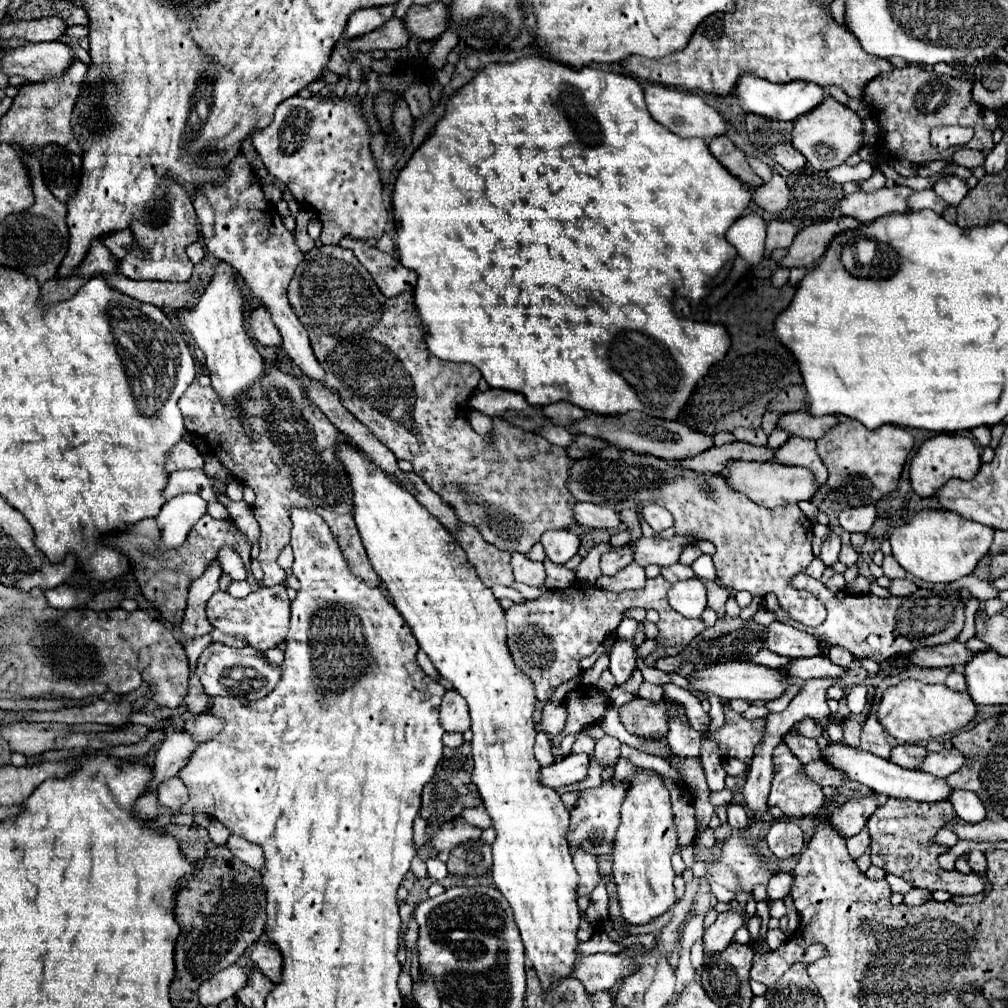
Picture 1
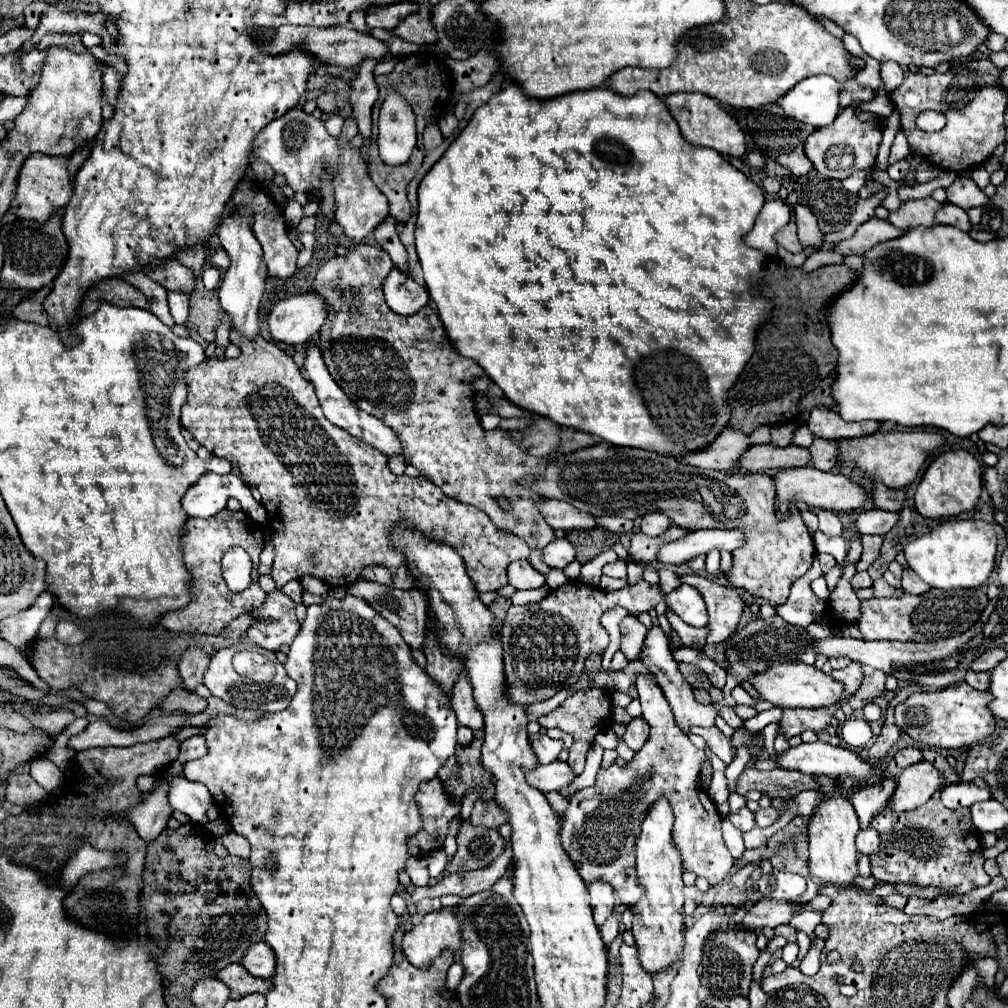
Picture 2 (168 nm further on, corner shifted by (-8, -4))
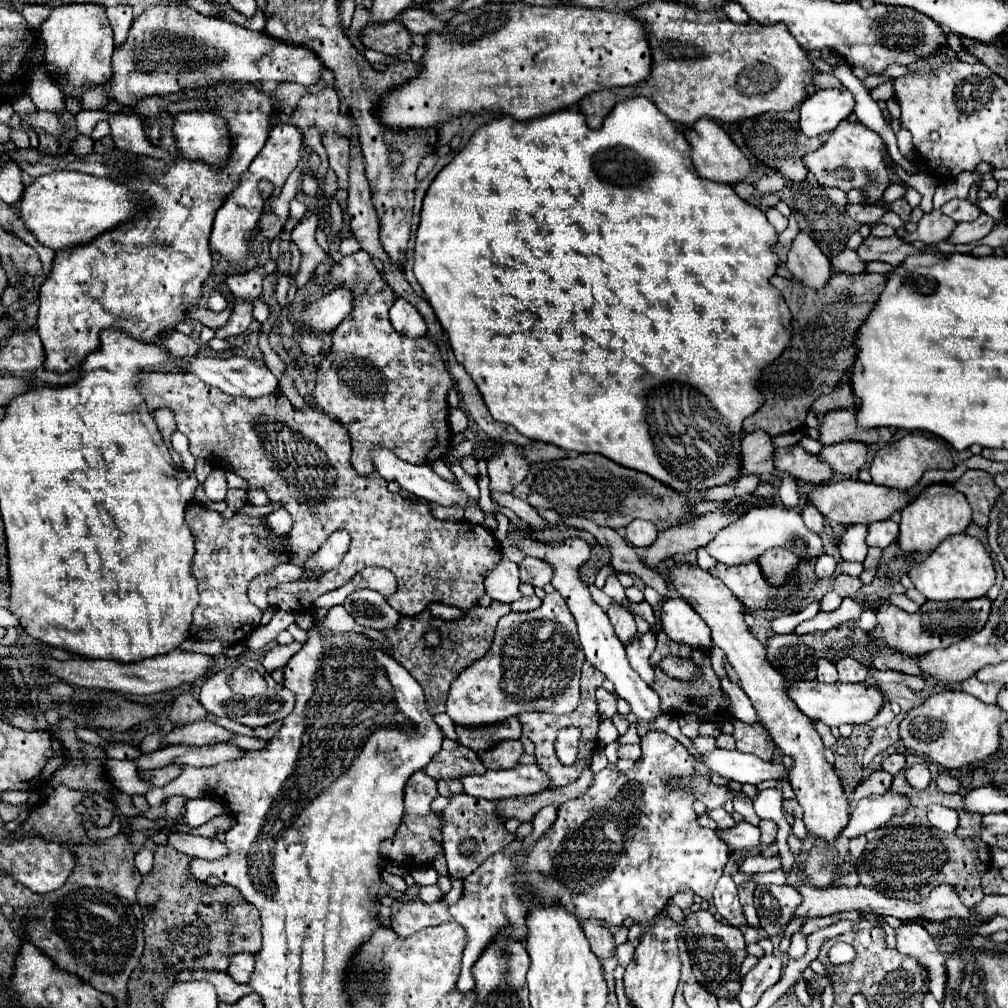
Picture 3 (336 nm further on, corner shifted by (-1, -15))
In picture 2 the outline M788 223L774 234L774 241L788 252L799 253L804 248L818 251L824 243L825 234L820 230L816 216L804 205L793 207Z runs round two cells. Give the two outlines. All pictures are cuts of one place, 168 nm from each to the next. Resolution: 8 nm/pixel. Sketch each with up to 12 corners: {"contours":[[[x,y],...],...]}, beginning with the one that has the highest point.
{"contours":[[[804,205],[792,209],[801,247],[820,250],[825,234]],[[796,217],[774,234],[774,241],[790,253],[803,248],[798,241]]]}

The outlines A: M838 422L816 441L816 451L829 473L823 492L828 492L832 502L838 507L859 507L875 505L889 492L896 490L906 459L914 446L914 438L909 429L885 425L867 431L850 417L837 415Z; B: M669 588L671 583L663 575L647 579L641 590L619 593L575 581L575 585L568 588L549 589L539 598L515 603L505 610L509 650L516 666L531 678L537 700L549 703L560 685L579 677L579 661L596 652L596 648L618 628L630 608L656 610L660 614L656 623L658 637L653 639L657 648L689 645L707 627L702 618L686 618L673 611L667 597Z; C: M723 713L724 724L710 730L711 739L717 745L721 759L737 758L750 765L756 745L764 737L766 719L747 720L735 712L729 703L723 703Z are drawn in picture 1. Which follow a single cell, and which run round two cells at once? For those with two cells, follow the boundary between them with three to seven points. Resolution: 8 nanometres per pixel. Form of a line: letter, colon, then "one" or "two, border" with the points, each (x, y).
A: one
B: one
C: one

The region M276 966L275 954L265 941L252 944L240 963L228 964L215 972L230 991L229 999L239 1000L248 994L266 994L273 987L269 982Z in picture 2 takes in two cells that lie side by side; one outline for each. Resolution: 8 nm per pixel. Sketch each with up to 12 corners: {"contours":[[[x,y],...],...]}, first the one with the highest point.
{"contours":[[[265,941],[250,945],[240,964],[269,980],[275,954]],[[240,963],[215,972],[230,991],[229,999],[266,994],[269,980],[252,976]]]}

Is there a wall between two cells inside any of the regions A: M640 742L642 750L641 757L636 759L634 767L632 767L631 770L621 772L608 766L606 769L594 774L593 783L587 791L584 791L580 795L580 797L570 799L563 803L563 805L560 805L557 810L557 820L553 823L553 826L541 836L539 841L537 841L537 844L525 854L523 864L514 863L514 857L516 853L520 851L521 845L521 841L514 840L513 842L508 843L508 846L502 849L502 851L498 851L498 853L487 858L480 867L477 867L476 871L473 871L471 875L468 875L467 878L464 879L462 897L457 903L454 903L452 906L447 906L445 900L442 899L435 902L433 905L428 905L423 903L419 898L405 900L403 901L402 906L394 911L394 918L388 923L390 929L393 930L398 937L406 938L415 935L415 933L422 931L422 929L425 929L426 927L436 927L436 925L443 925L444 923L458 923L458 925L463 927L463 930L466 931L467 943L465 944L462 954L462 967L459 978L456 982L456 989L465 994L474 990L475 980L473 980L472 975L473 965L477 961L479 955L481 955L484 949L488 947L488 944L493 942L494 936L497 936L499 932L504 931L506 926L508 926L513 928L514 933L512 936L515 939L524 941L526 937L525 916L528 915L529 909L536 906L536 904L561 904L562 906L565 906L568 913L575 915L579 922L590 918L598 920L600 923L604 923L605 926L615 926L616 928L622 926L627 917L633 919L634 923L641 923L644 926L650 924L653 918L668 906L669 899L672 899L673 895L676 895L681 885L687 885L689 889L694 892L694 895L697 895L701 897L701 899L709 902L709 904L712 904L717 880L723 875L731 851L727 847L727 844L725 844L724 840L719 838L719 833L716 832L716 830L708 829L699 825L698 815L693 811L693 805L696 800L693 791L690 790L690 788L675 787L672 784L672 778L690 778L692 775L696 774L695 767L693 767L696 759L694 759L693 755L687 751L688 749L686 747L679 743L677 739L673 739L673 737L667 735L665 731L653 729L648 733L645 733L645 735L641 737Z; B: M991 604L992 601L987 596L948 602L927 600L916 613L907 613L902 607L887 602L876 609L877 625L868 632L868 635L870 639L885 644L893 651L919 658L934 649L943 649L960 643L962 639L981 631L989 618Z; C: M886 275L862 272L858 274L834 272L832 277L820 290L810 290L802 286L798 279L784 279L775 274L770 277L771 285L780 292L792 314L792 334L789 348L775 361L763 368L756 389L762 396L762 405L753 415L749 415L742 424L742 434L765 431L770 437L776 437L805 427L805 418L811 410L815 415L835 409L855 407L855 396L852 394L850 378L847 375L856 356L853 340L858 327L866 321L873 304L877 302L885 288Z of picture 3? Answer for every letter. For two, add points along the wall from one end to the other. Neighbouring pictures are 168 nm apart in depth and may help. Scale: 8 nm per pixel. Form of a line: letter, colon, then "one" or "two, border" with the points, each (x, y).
A: one
B: one
C: two, border (845, 376), (827, 393), (819, 397), (809, 407), (810, 409)

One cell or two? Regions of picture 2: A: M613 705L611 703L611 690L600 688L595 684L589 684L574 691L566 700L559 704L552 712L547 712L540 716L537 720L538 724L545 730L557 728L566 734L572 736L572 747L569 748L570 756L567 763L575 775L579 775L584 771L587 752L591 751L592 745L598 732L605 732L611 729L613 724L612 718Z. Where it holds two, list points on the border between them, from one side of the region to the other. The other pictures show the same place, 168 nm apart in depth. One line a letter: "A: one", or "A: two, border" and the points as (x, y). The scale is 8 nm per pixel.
A: one

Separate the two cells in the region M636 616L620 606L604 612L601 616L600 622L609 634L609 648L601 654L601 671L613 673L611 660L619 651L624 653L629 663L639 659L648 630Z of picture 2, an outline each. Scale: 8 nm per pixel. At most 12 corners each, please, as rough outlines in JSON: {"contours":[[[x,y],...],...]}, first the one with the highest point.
{"contours":[[[617,606],[600,622],[609,634],[609,648],[601,654],[601,671],[613,673],[612,657],[621,651],[619,624],[629,613]],[[629,613],[619,624],[621,651],[639,659],[648,630]]]}

